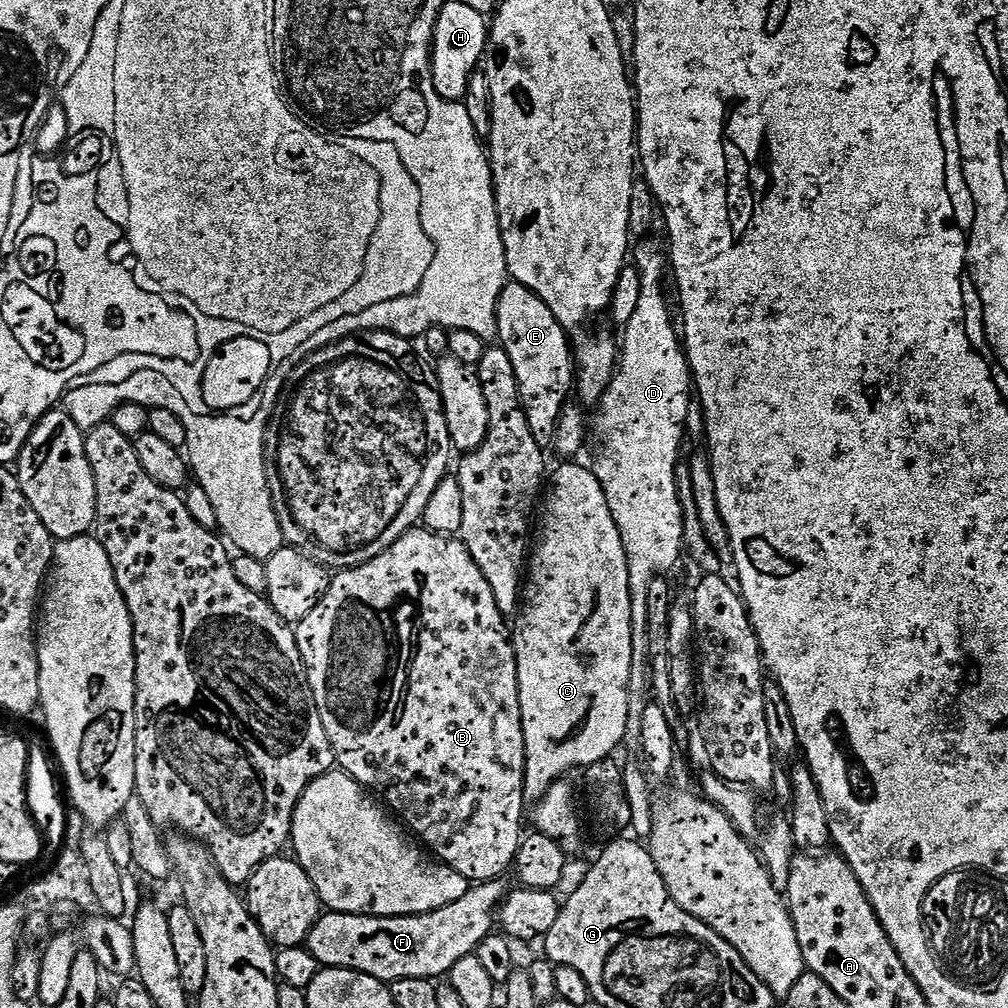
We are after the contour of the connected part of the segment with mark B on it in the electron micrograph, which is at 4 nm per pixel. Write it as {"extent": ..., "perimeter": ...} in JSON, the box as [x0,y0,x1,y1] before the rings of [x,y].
{"extent":[294,526,526,882],"perimeter":[[[417,526],[374,559],[365,560],[356,568],[337,571],[331,577],[324,596],[294,628],[314,702],[318,706],[318,714],[322,714],[322,726],[326,726],[339,771],[354,777],[362,787],[373,793],[384,792],[383,803],[415,833],[419,843],[431,849],[436,859],[458,870],[458,874],[465,876],[469,882],[500,880],[503,872],[513,867],[522,839],[520,827],[524,824],[526,803],[526,746],[522,730],[516,646],[513,633],[504,622],[506,616],[498,608],[494,590],[484,577],[484,571],[474,562],[464,541]]]}

